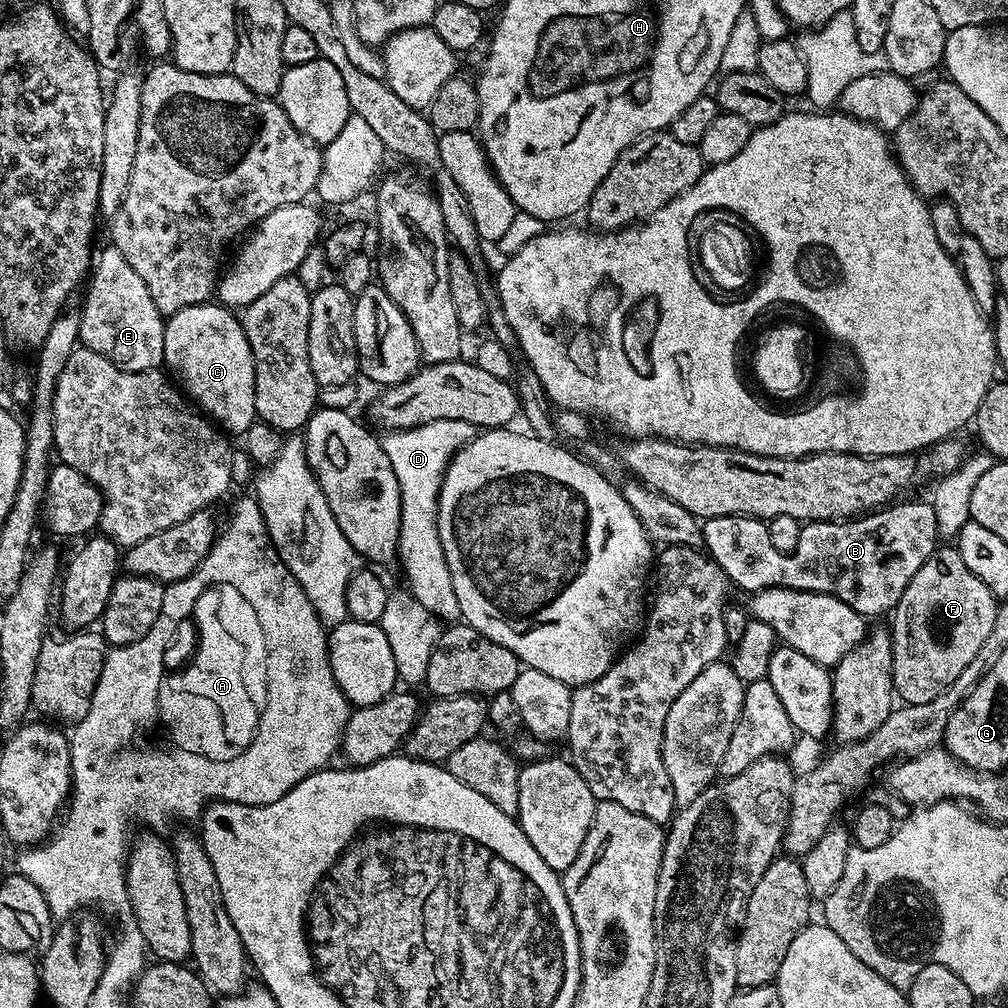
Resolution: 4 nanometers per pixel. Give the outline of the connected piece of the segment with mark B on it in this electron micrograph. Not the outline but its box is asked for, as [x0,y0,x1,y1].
[703,502,938,618]

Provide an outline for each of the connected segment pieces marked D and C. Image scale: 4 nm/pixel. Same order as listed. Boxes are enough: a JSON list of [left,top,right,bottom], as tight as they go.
[[380,419,476,622],[164,302,257,434]]

